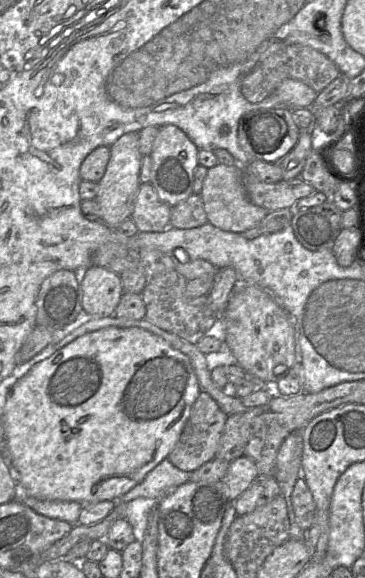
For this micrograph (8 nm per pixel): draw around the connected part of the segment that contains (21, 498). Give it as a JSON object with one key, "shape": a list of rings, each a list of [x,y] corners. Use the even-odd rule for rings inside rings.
{"shape":[[[16,482],[16,500],[28,506],[38,514],[66,521],[72,525],[78,524],[82,505],[76,501],[52,501],[35,498],[24,492]]]}

